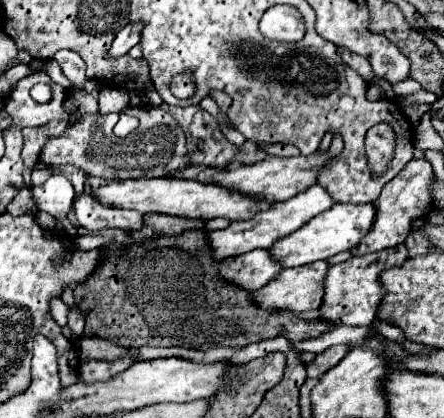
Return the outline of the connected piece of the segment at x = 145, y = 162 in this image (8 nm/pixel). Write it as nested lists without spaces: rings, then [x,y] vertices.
[[[127,106],[123,114],[135,116],[139,120],[139,126],[127,138],[117,138],[113,134],[113,126],[117,124],[119,114],[83,116],[83,120],[79,124],[69,126],[61,138],[53,138],[45,144],[41,152],[41,162],[47,166],[75,164],[83,168],[89,176],[99,176],[109,180],[163,178],[179,168],[189,166],[185,132],[179,128],[173,116],[153,106],[143,106],[143,108]]]

